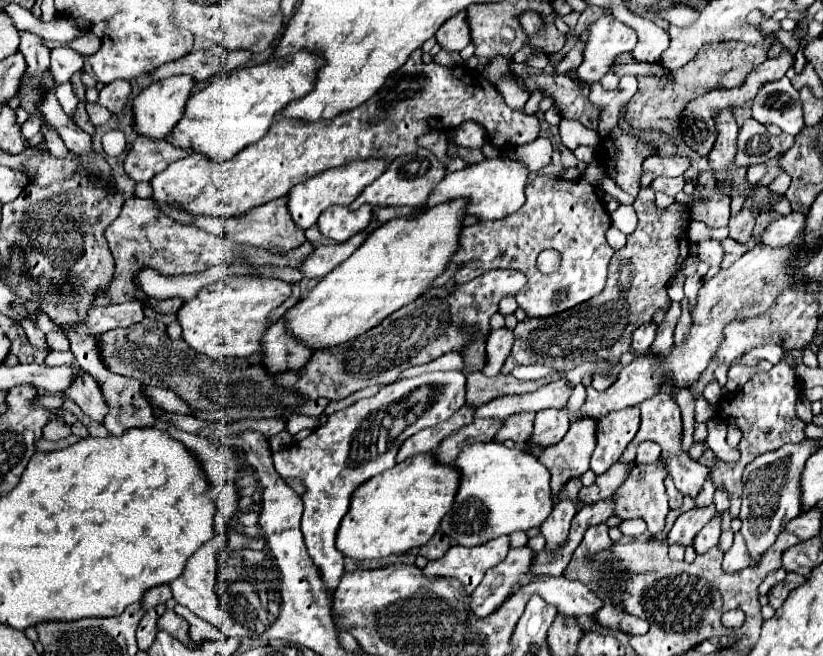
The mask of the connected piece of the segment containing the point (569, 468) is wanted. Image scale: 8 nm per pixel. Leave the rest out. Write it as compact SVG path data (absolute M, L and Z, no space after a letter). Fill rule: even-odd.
M574 421L564 435L562 441L558 441L552 447L546 447L538 461L548 467L552 473L550 487L554 493L554 501L568 477L580 477L584 471L590 469L590 455L596 445L596 421Z

